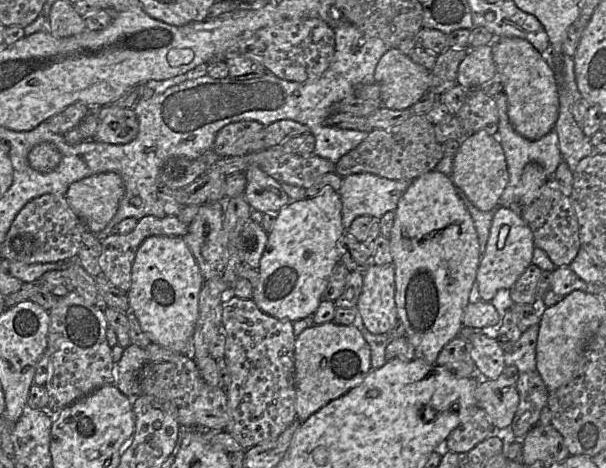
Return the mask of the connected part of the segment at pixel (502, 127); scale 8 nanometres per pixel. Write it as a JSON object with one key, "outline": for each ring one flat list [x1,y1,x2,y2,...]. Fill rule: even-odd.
{"outline":[[502,92,494,98,497,104,499,119,496,137,503,148,509,174,509,182,498,201,498,206,509,206,511,209,516,209,521,213,521,205,516,200,516,187,520,183,523,168,529,162,538,162,542,165,548,177,552,178,558,165,562,161,559,150,558,134,553,129,538,140,529,140,521,136,518,132,516,132,516,130,510,123,510,119,508,116,508,101,506,94]]}

